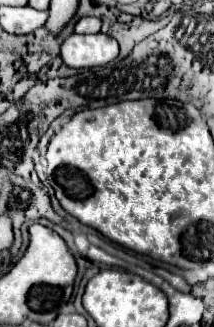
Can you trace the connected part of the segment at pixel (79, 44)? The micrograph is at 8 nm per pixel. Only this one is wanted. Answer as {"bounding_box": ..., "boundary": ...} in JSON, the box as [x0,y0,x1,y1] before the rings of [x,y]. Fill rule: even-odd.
{"bounding_box":[61,35,119,69],"boundary":[[[69,35],[61,45],[61,57],[67,67],[87,69],[107,65],[119,55],[119,45],[113,37],[97,35]]]}

